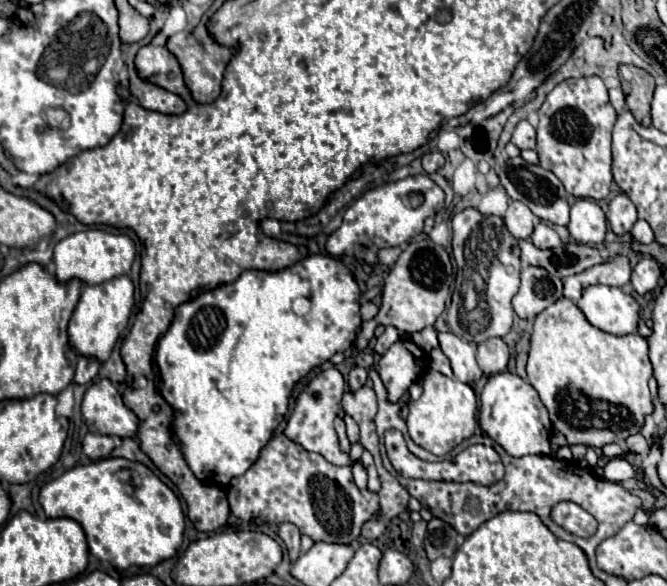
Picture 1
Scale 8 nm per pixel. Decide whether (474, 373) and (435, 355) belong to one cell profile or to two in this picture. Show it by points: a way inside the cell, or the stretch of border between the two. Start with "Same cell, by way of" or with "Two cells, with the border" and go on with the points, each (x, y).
Two cells, with the border (439, 347), (442, 349), (442, 352), (444, 352), (444, 354), (448, 357), (455, 379)

